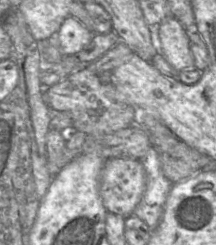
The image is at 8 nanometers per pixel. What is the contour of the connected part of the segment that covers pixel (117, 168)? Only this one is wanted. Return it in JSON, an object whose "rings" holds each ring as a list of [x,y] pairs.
{"rings":[[[106,159],[100,174],[99,191],[108,212],[131,216],[146,188],[146,173],[140,160]]]}

